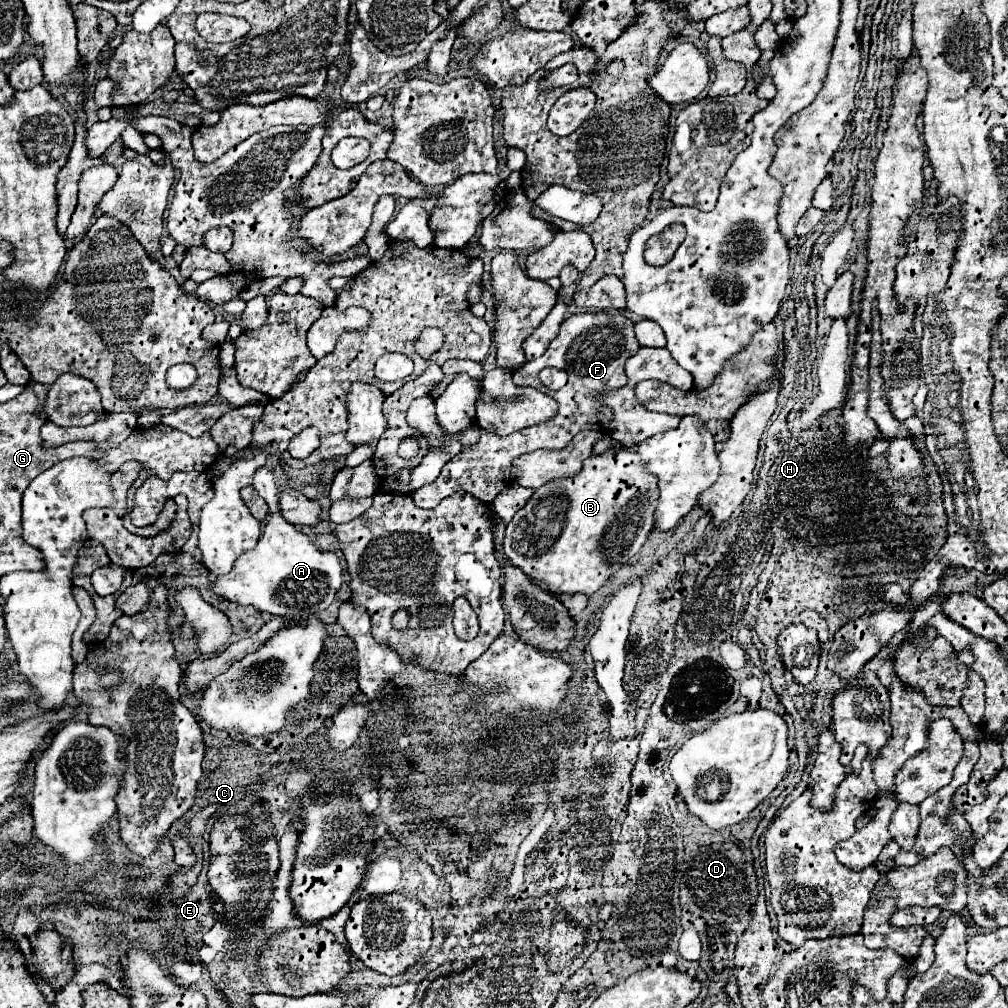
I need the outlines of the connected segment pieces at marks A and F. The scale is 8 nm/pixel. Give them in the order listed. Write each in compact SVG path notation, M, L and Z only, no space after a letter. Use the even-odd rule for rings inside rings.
M264 466L254 474L254 488L266 500L270 510L264 532L256 548L244 552L226 576L218 576L210 584L210 590L230 602L254 606L260 612L296 620L328 608L334 602L334 596L342 584L342 568L336 554L320 552L304 532L300 532L280 514L278 490L270 468Z
M586 312L586 314L574 314L568 320L564 320L560 324L558 336L550 342L548 350L540 358L526 362L524 366L520 366L514 372L516 386L532 386L536 390L552 396L560 406L558 416L548 422L542 422L542 424L524 428L520 432L514 432L510 436L504 436L504 438L490 434L486 430L480 430L482 436L480 436L478 444L462 450L456 458L448 460L446 466L442 468L440 476L432 484L426 484L420 490L410 494L414 504L418 508L434 508L438 502L442 502L446 496L452 496L458 490L470 492L472 496L490 504L498 496L498 492L508 486L510 468L512 468L510 464L514 458L534 452L538 448L562 450L582 430L606 432L606 428L612 420L612 412L600 400L600 396L604 396L612 390L618 390L618 388L622 388L622 384L626 384L624 362L630 356L634 356L638 352L638 348L640 348L640 344L636 342L636 336L634 336L634 324L632 324L632 320L628 320L622 314L614 316L608 312L598 312L598 314ZM548 366L556 366L556 368L562 368L568 372L568 384L564 388L552 392L540 384L538 372Z

